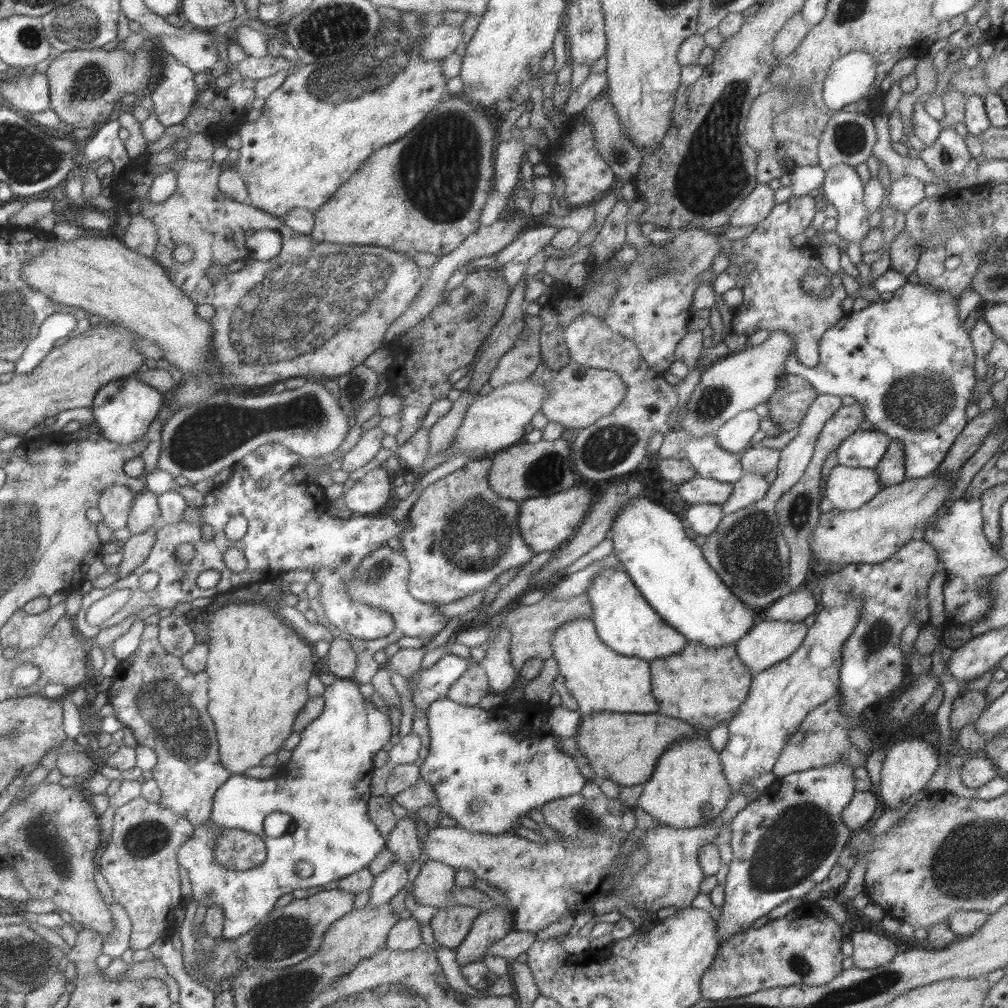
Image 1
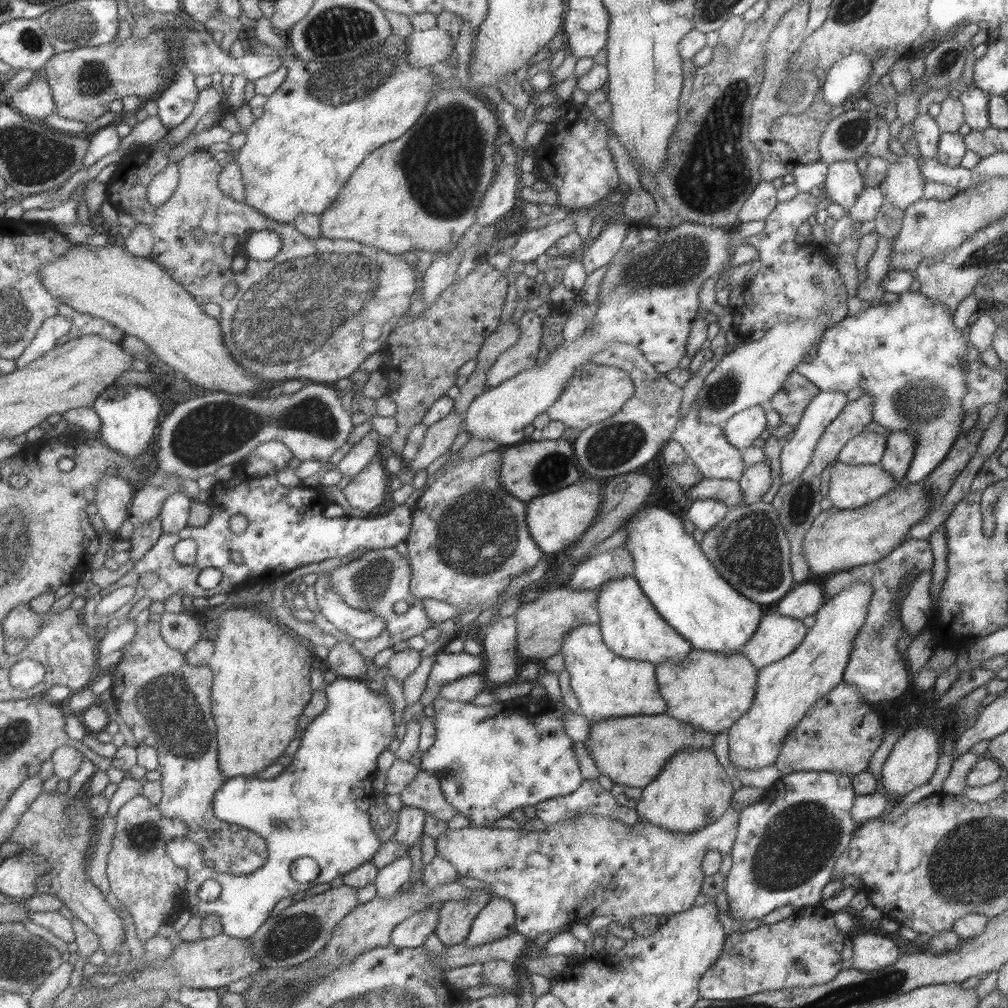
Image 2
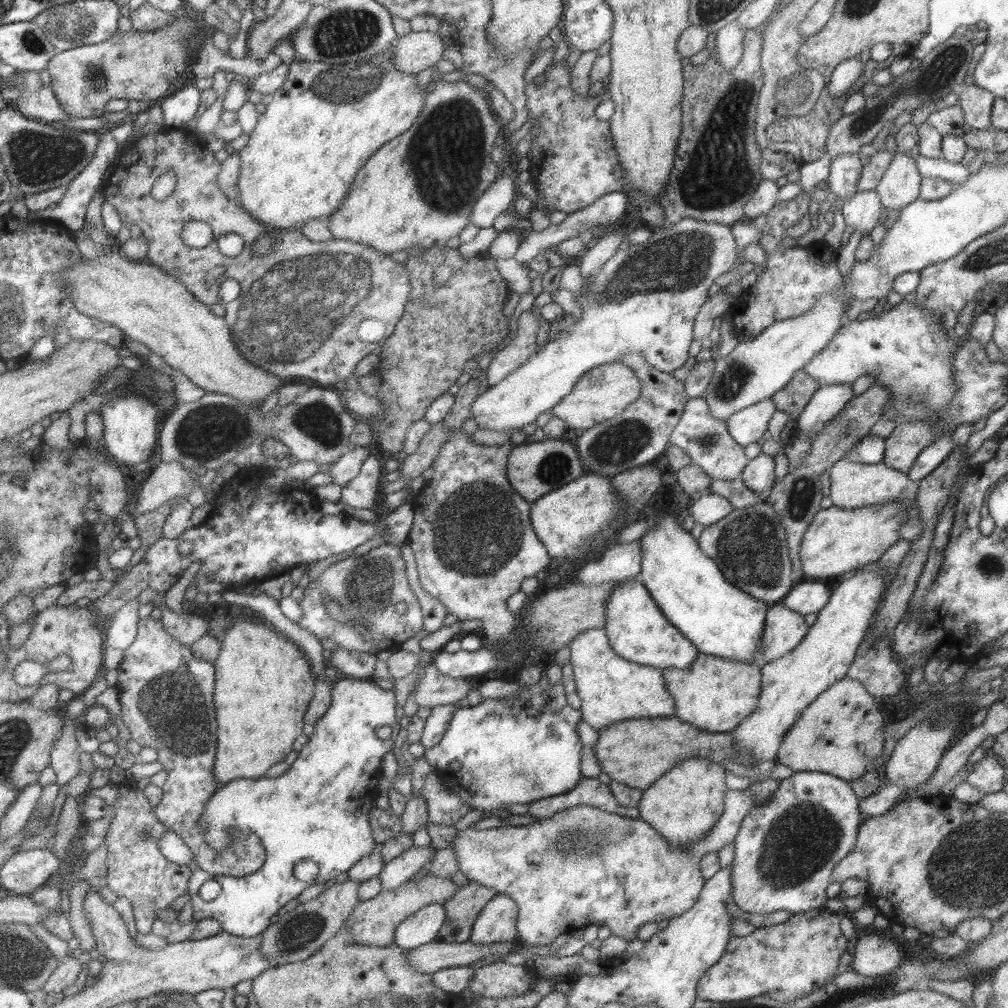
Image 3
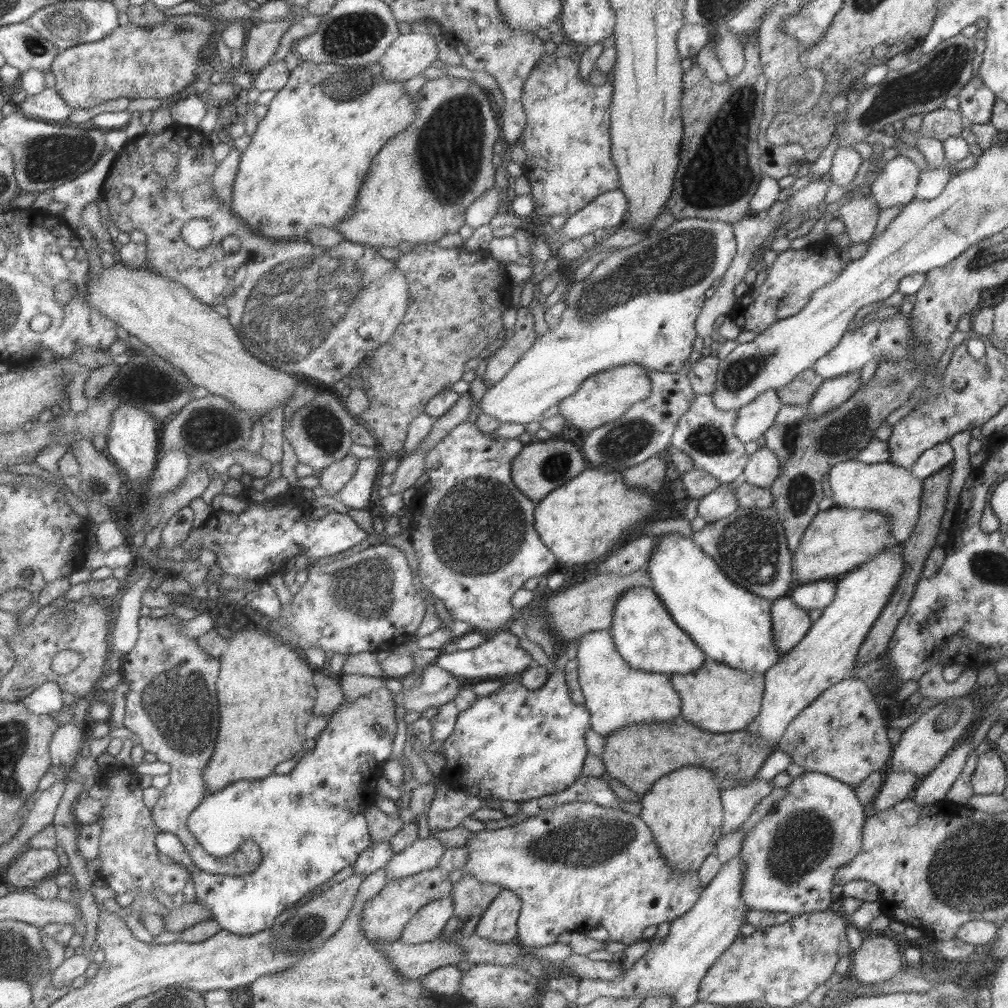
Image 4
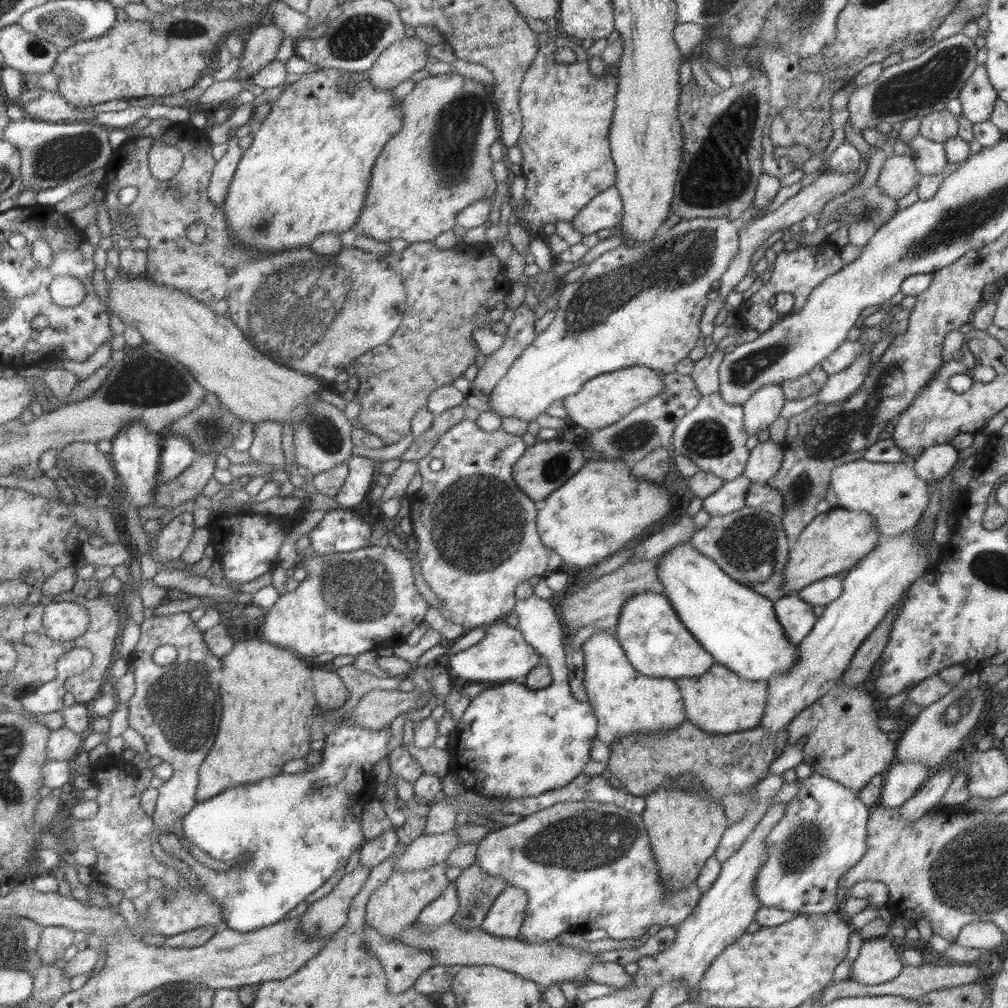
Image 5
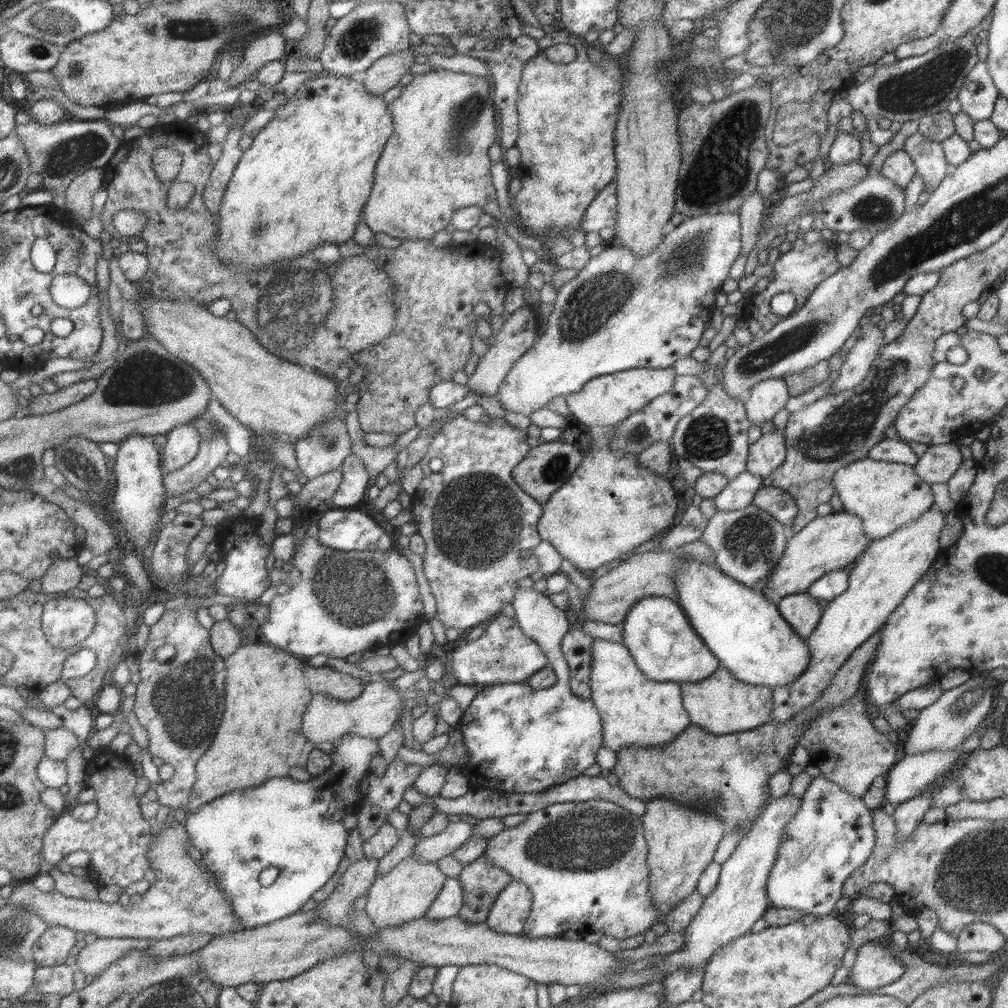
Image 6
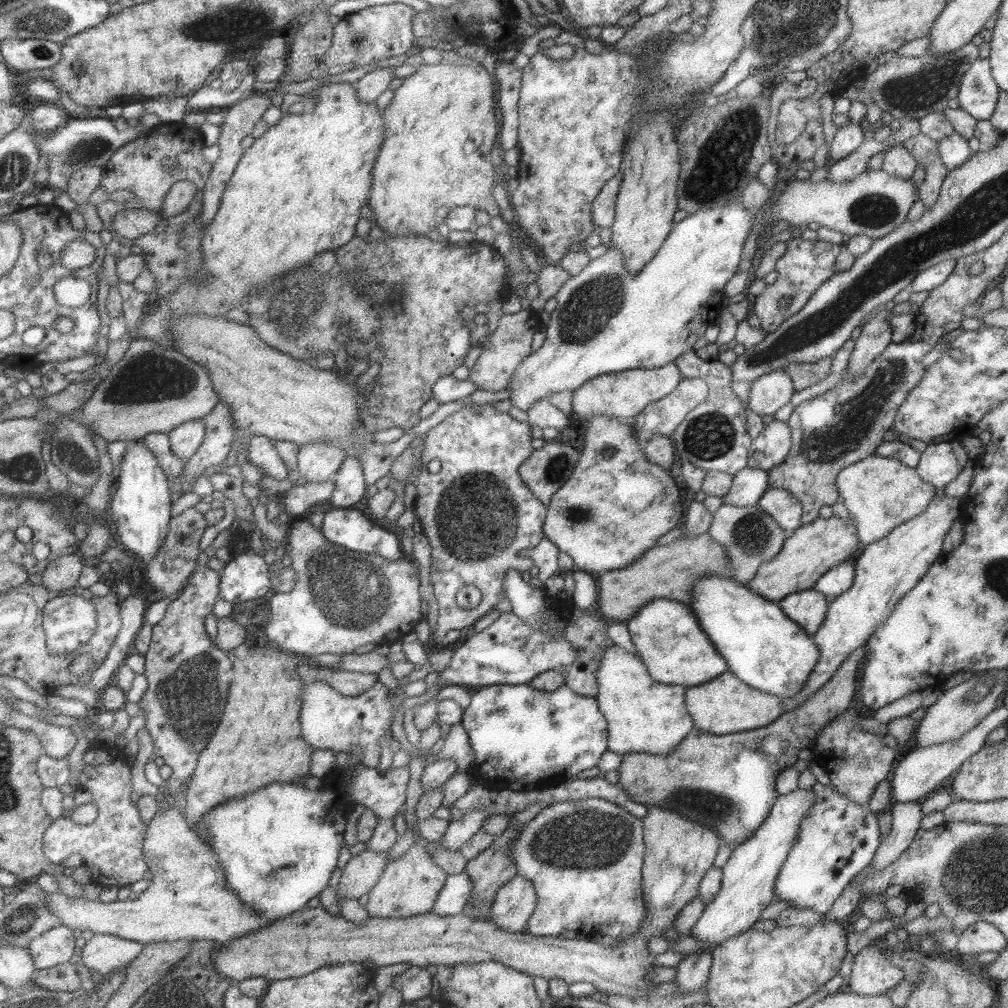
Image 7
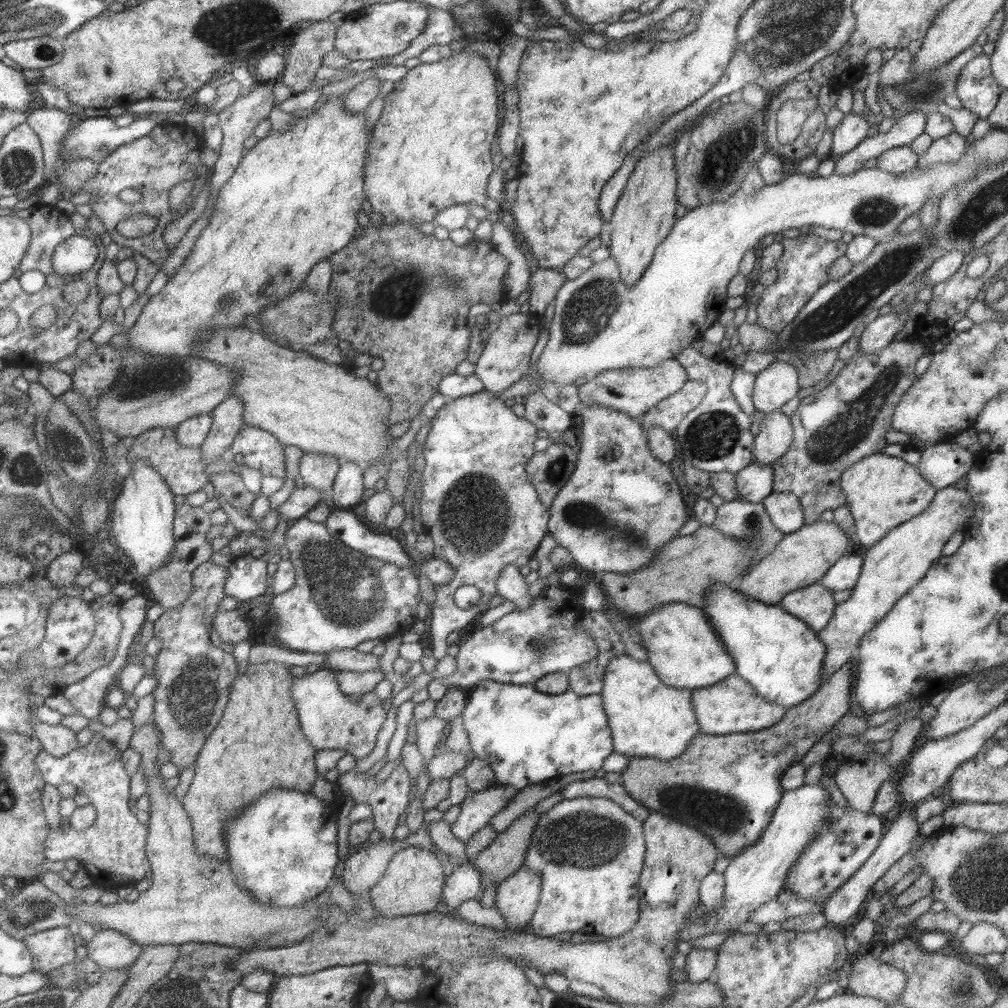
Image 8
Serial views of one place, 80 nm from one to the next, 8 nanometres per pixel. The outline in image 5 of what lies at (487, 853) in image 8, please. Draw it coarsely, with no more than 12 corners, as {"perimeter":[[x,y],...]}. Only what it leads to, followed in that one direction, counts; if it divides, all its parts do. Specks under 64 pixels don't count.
{"perimeter":[[476,865],[454,884],[458,909],[450,922],[478,928],[507,887]]}

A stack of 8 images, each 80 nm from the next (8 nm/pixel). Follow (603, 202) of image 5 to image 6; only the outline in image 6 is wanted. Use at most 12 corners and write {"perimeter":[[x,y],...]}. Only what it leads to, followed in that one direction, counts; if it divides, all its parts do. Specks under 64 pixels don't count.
{"perimeter":[[612,181],[587,205],[580,218],[583,233],[614,226],[618,219]]}

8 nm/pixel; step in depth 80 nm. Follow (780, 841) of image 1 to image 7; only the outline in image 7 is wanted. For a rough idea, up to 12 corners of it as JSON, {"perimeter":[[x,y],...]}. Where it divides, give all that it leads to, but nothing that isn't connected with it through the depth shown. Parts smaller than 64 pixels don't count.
{"perimeter":[[816,782],[773,894],[825,916],[880,843],[876,813]]}

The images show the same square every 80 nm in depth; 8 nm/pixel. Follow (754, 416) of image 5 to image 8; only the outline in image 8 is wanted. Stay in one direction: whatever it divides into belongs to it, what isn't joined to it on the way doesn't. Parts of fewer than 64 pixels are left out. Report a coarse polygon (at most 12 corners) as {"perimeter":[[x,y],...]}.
{"perimeter":[[776,359],[755,375],[754,410],[778,410],[800,390],[796,370]]}

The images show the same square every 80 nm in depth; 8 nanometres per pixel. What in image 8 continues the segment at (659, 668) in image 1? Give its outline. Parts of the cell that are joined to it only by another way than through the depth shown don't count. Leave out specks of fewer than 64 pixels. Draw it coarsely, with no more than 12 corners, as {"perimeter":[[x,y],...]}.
{"perimeter":[[736,673],[693,689],[702,733],[768,728],[786,712]]}

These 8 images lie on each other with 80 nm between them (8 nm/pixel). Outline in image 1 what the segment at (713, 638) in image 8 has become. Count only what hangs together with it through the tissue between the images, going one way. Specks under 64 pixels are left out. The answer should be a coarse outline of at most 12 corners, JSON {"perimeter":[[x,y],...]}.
{"perimeter":[[598,572],[584,594],[604,646],[647,662],[686,639],[627,573]]}

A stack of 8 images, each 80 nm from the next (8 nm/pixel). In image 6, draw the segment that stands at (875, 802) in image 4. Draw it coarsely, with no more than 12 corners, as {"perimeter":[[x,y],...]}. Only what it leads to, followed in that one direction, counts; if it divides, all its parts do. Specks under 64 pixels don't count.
{"perimeter":[[978,726],[955,750],[904,755],[888,770],[888,809],[945,780],[959,754],[978,748]]}

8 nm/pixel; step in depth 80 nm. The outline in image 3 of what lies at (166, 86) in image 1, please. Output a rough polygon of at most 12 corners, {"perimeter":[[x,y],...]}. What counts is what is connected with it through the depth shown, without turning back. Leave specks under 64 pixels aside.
{"perimeter":[[194,75],[181,90],[158,103],[166,129],[195,118],[202,90]]}

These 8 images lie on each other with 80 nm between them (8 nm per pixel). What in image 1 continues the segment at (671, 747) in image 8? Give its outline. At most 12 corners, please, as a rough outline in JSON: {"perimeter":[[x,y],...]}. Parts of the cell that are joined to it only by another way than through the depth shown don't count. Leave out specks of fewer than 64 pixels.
{"perimeter":[[589,618],[551,633],[581,715],[657,713],[647,661],[601,643]]}

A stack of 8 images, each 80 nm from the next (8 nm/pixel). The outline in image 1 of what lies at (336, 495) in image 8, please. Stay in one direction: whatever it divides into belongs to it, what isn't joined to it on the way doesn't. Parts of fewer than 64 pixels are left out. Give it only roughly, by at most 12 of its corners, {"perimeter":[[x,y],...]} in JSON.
{"perimeter":[[375,467],[344,493],[353,514],[377,512],[393,494],[387,468]]}

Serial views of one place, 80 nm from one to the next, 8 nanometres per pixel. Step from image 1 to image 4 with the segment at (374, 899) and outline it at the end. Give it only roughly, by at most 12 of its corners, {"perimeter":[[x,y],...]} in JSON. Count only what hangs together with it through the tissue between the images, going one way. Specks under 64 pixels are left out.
{"perimeter":[[431,835],[391,856],[388,881],[437,866],[445,849]]}

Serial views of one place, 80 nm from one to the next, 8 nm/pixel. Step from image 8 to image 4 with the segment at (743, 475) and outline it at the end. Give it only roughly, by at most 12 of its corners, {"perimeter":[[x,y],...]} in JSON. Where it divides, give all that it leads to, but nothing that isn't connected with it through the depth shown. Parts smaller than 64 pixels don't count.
{"perimeter":[[728,486],[698,499],[697,515],[707,523],[737,507]]}

